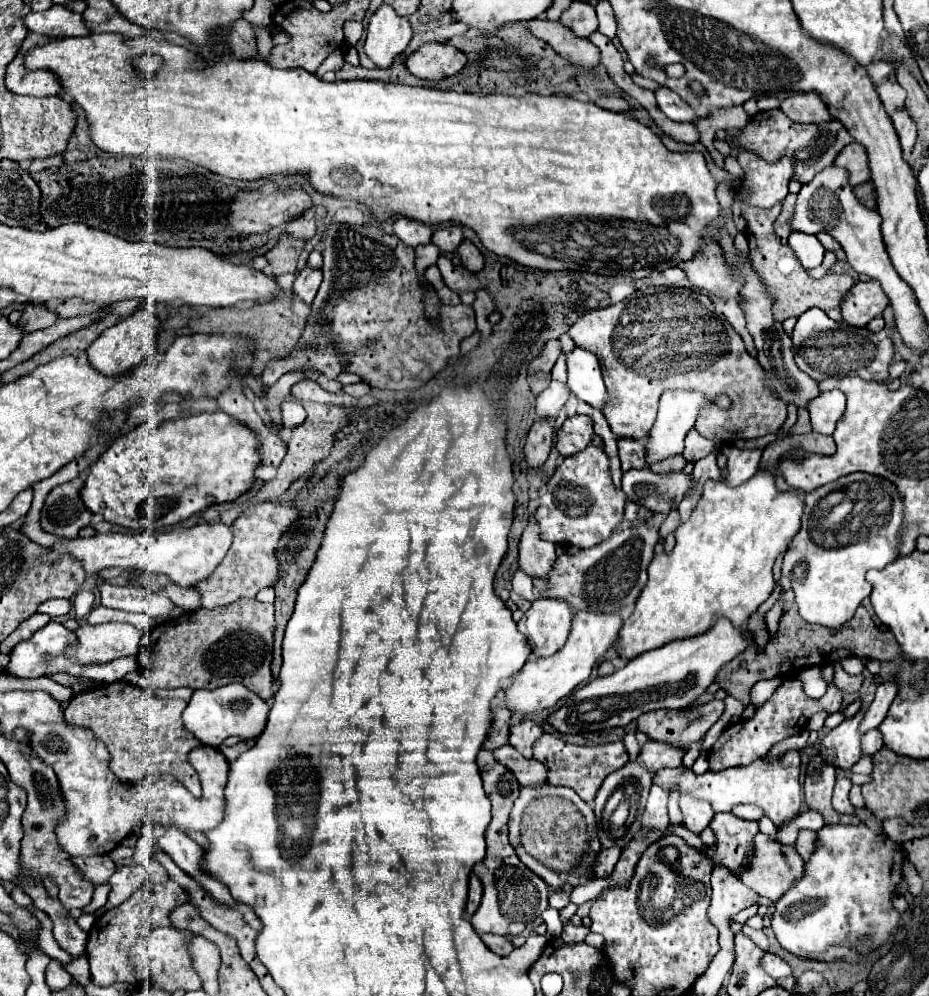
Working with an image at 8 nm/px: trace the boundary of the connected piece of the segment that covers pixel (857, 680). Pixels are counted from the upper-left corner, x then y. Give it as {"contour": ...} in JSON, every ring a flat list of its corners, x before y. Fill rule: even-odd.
{"contour":[[836,663,834,669,836,669,836,673,834,673,834,683,836,683,836,687,838,687,840,691,844,691,844,693,856,693,856,691,860,691,860,687,862,687,862,683,864,683,864,675,848,675,848,673,840,667,840,663]]}

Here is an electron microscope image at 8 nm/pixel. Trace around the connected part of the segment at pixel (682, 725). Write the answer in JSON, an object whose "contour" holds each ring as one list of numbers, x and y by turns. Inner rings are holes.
{"contour":[[712,699,690,709,658,709,652,713,644,713,638,719,638,727,646,733,648,739,686,749,690,743,702,739,722,713,724,703]]}

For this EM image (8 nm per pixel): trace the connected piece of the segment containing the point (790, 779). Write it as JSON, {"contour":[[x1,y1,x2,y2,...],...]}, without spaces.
{"contour":[[788,751,776,763,764,763,762,759,758,759,750,765,730,767,730,769,722,769,718,773,706,771,702,775,696,775,688,767,660,769,654,777,654,783,666,791,672,791,672,787,678,787,680,791,690,793,694,799,708,801,716,813,732,811,732,807,738,803,758,805,766,811,766,815,774,821,776,827,792,821,798,815,798,811,802,809,802,799,804,799,802,785,800,785,800,753,798,751]]}

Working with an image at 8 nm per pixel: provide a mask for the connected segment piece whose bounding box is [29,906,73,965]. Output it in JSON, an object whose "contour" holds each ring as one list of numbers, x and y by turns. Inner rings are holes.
{"contour":[[31,906,30,911,39,919,42,929,39,933,39,946,41,950,47,953,52,958,57,958,63,965,67,965,72,961,72,956,64,951,53,937,52,921,42,911,39,911,35,906]]}

